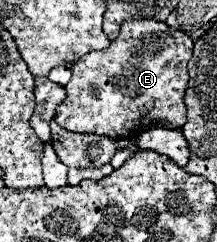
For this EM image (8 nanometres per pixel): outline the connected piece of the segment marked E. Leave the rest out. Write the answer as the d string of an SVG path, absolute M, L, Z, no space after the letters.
M134 19L124 21L116 39L102 51L90 51L80 61L72 65L72 79L68 81L66 99L56 109L56 121L76 133L98 133L108 135L112 139L124 137L124 131L132 131L132 135L140 135L148 129L148 125L156 123L154 119L162 119L168 127L182 127L186 123L186 105L184 93L188 87L188 71L186 65L192 57L192 39L184 31L176 31L166 23L156 19Z

